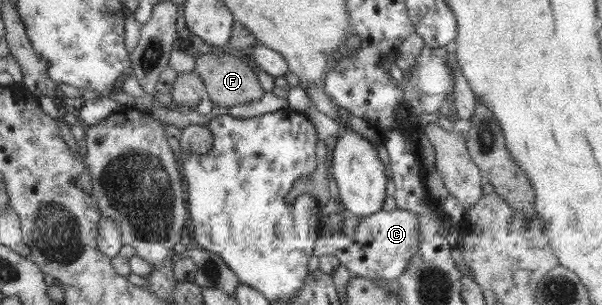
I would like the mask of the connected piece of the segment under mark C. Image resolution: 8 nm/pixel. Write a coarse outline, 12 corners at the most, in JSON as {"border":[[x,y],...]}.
{"border":[[396,209],[358,218],[351,237],[325,235],[355,277],[401,277],[420,251],[420,219]]}

